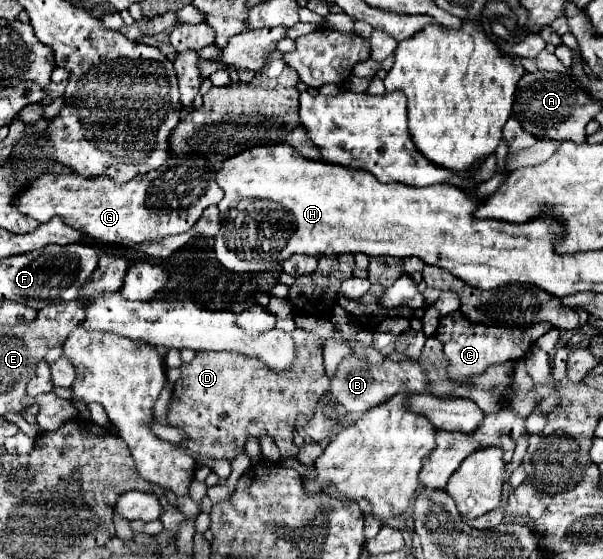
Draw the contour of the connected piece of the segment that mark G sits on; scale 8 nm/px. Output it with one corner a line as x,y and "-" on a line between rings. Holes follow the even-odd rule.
181,154
167,160
157,170
137,174
131,182
117,184
109,176
85,178
75,172
43,174
17,198
19,212
49,222
53,216
65,218
73,228
83,230
99,242
151,242
169,234
189,230
211,204
219,204
223,190
215,182
215,170
209,172
209,160
193,154
-
213,174
213,176
209,176

